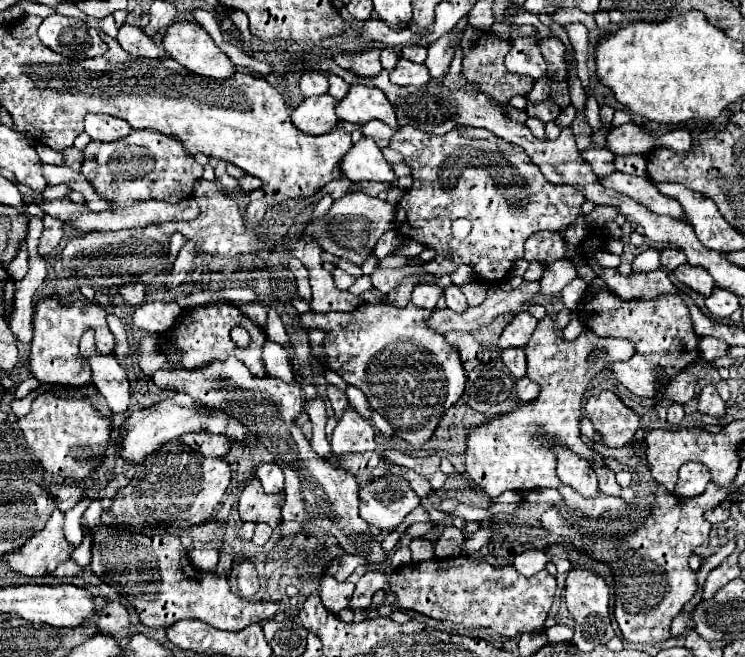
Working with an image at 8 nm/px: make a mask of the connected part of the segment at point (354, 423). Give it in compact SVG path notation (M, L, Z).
M352 407L346 409L344 417L338 421L338 427L332 435L332 453L346 455L346 453L364 453L374 451L374 431L368 421L364 421Z

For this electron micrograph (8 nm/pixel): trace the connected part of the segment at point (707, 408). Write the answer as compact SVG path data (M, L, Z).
M710 383L706 385L702 391L700 391L700 397L698 397L698 411L702 415L712 415L718 419L718 423L724 421L724 415L726 415L726 403L720 399L716 387Z

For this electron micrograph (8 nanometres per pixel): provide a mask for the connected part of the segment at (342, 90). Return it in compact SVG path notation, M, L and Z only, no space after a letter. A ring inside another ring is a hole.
M330 75L328 77L328 81L330 81L330 95L334 97L334 99L344 99L346 97L346 93L348 93L348 89L350 89L350 85L344 81L344 79L340 79L340 77L336 77L336 75Z

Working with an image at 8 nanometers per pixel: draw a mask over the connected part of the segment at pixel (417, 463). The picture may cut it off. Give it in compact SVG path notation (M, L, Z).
M386 451L386 457L396 463L396 465L402 465L402 467L408 467L412 471L416 471L418 475L422 475L424 479L430 481L430 485L434 489L442 489L444 481L446 481L446 475L440 471L440 459L438 457L408 457L400 451Z

